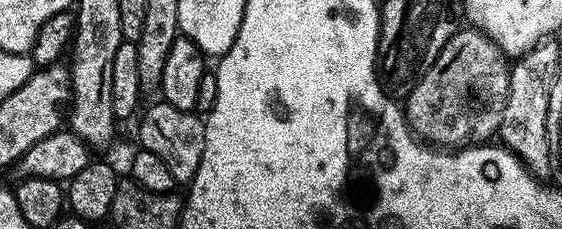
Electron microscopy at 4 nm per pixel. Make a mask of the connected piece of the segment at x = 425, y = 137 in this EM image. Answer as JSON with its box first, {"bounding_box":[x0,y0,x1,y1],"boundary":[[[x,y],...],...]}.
{"bounding_box":[405,28,512,152],"boundary":[[[473,28],[459,29],[458,33],[444,48],[440,60],[432,64],[432,72],[416,84],[416,88],[405,99],[406,119],[414,133],[423,142],[444,150],[457,152],[471,146],[480,146],[497,139],[502,132],[504,112],[510,99],[510,72],[512,66],[502,49],[495,46],[481,30]]]}

